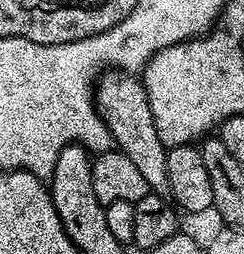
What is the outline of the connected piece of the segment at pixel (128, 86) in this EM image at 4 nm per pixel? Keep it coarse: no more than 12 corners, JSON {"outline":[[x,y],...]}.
{"outline":[[104,71],[93,92],[114,147],[169,193],[142,79]]}

